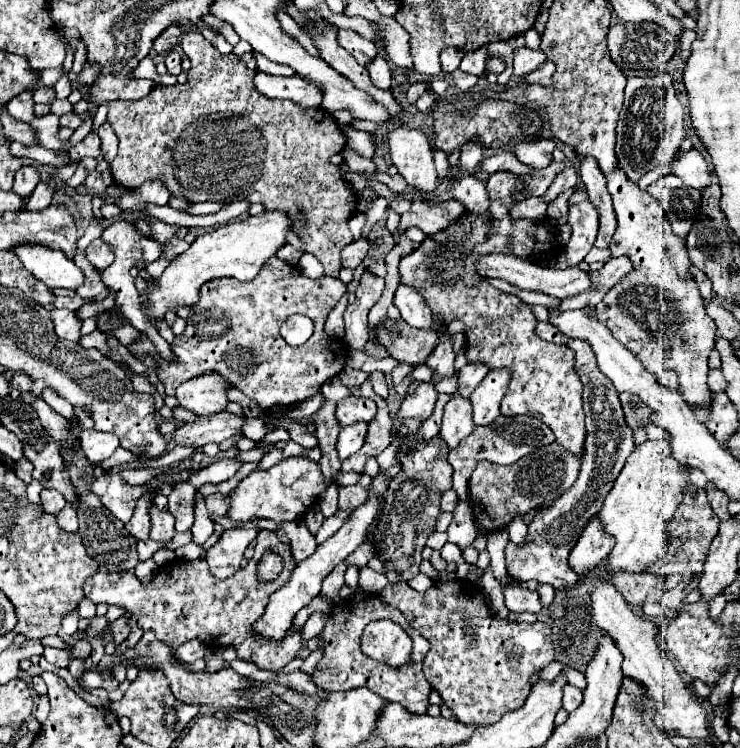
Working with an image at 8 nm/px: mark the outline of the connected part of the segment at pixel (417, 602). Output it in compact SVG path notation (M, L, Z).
M461 579L451 581L435 581L433 587L423 595L413 591L407 583L395 583L387 585L381 595L383 601L397 607L409 625L417 629L427 641L429 641L429 653L423 661L423 671L429 681L429 685L441 695L443 703L453 711L457 721L463 721L467 725L483 727L497 723L505 713L519 709L525 705L531 683L529 675L535 669L541 669L553 661L555 647L551 641L551 627L543 621L537 623L511 623L509 619L501 619L489 611L489 601L483 595L483 591Z

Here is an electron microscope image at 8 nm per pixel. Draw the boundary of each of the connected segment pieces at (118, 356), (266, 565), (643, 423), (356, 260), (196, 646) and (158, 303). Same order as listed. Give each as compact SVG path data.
M95 329L91 335L83 337L83 339L79 341L79 345L81 345L81 347L95 347L95 349L103 351L103 355L107 355L109 359L129 363L135 373L145 373L145 375L149 377L149 383L159 391L161 397L167 397L167 395L165 395L165 389L163 389L163 383L157 379L157 373L155 373L151 367L147 367L143 361L135 359L135 357L127 351L127 347L123 347L113 335L105 335L105 333L101 333L99 329Z
M265 553L265 557L261 559L257 571L281 571L281 557L275 553Z
M621 393L621 405L625 411L625 421L631 429L645 429L651 423L651 409L647 409L647 405L643 405L643 401L639 401L639 397L631 395L631 393Z
M365 237L357 239L355 243L343 249L343 267L351 267L351 269L359 267L361 261L367 257L367 253L369 253L369 241Z
M187 641L175 649L175 657L185 663L193 663L205 655L205 645L201 641Z
M263 211L257 217L247 217L245 221L233 221L199 235L191 247L169 263L159 281L149 285L149 307L143 307L143 313L151 319L163 317L169 309L179 305L191 307L199 301L199 289L203 283L221 277L233 277L239 281L251 281L261 265L273 257L283 245L287 245L287 233L293 231L293 221L287 213L281 211Z

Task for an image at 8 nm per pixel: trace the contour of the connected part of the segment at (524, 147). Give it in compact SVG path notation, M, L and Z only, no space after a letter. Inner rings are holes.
M523 141L519 145L513 147L515 149L515 155L517 159L523 163L523 165L529 165L533 169L545 169L547 165L553 163L553 149L555 149L555 143L553 141Z

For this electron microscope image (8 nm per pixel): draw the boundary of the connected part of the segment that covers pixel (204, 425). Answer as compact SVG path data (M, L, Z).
M217 413L211 417L199 417L193 423L185 423L177 429L175 443L177 445L197 445L203 447L207 443L221 443L241 433L245 425L245 415L235 413Z

